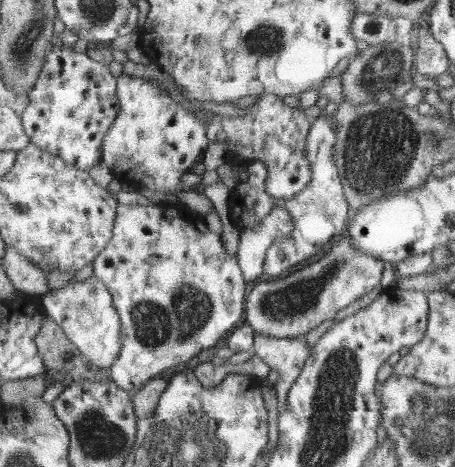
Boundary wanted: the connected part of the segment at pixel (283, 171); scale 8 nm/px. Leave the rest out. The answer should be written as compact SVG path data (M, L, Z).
M267 93L260 96L253 105L248 107L246 116L228 117L207 112L207 131L210 141L226 141L227 154L224 161L231 165L249 166L253 162L263 162L268 167L267 187L268 192L277 199L291 199L309 186L314 174L310 164L309 155L306 152L307 138L310 133L312 119L305 117L298 108L291 108L283 104L281 95Z

